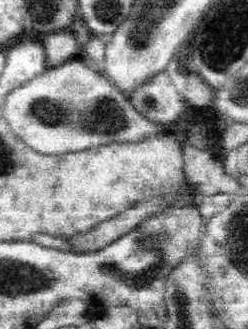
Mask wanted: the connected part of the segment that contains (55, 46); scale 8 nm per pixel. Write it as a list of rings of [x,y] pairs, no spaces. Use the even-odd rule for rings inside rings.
[[[69,27],[57,29],[55,33],[47,33],[43,39],[49,65],[59,65],[80,57],[79,42]]]

